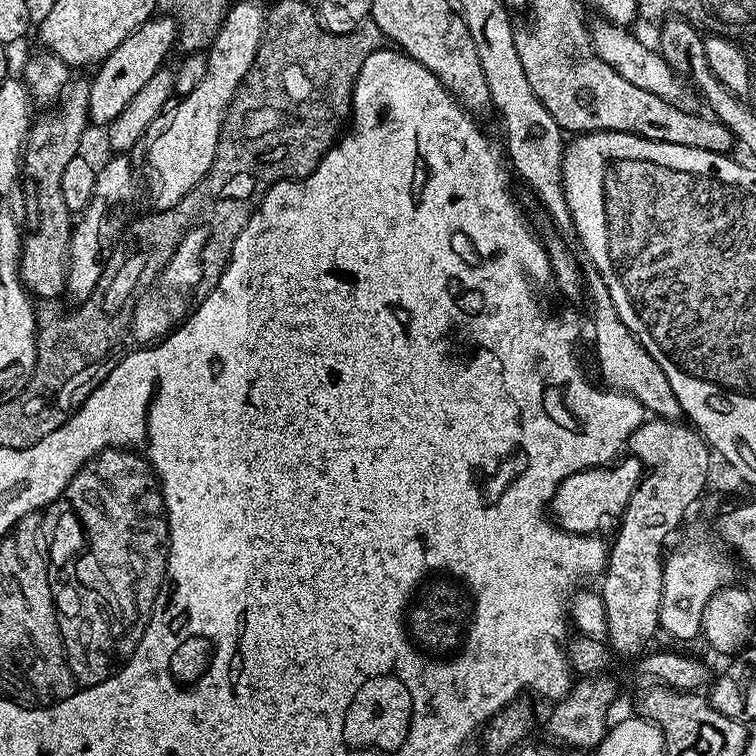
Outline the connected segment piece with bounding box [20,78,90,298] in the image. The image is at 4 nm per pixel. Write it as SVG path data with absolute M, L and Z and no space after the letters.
M69 79L64 94L44 117L37 119L28 129L28 141L24 143L22 176L36 184L36 212L40 215L40 228L25 235L20 254L20 280L33 297L56 296L64 292L68 277L68 247L74 227L74 214L62 199L62 174L70 158L81 155L80 143L84 131L90 128L90 83L87 79Z

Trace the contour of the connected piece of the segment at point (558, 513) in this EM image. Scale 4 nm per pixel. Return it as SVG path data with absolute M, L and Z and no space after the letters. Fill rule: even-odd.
M621 459L611 470L599 467L590 468L587 472L570 474L570 478L563 480L554 494L550 505L551 519L568 532L611 533L617 527L620 517L624 515L628 499L632 497L632 492L638 483L637 461L627 459ZM612 470L613 472L608 472Z

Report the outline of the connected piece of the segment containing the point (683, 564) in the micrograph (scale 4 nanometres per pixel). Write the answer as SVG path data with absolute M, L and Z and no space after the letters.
M686 528L683 529L684 541L664 556L662 574L660 628L668 631L676 640L699 637L703 626L703 611L710 598L723 588L733 587L737 583L737 561L730 555L729 549L704 528Z

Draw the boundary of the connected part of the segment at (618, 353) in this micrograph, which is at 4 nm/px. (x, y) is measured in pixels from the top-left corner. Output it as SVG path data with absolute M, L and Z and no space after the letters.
M589 271L586 276L586 296L592 303L592 344L596 347L596 364L604 375L603 383L609 389L625 392L643 406L645 413L662 420L680 420L682 413L674 390L670 390L670 378L662 374L662 366L650 358L648 351L638 342L638 338L628 329L626 322L618 318L618 310L606 290L606 282L599 272Z

